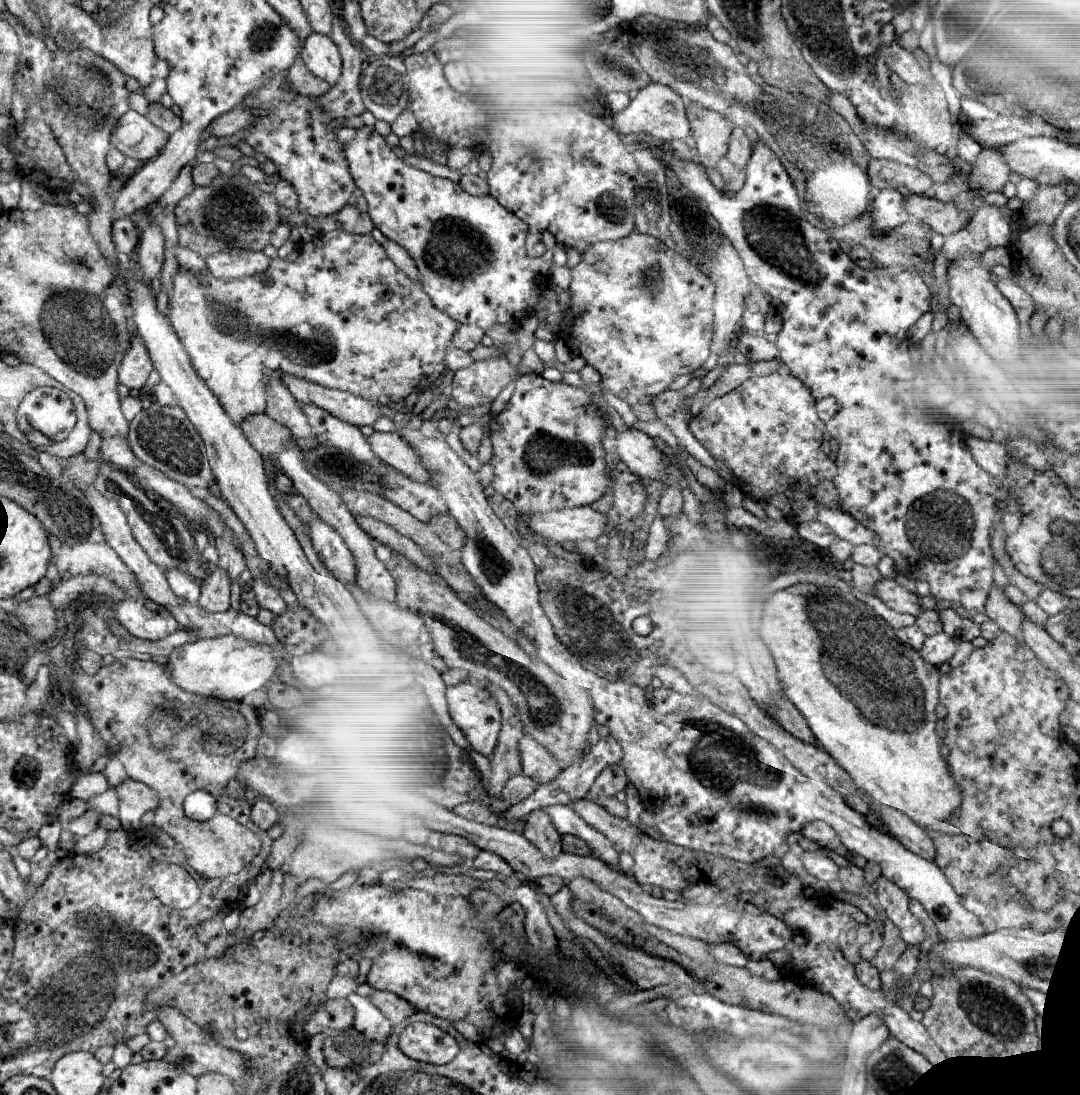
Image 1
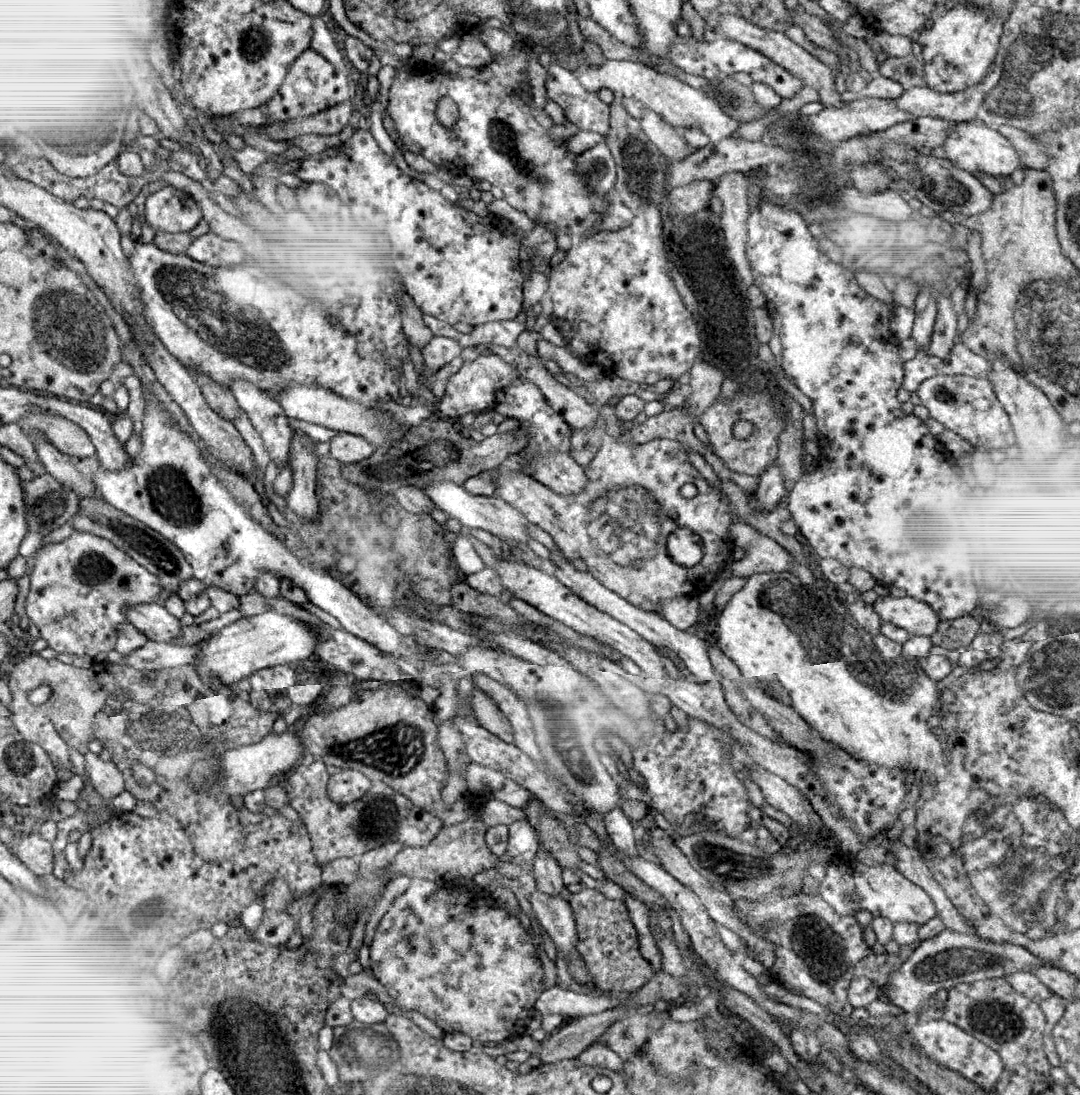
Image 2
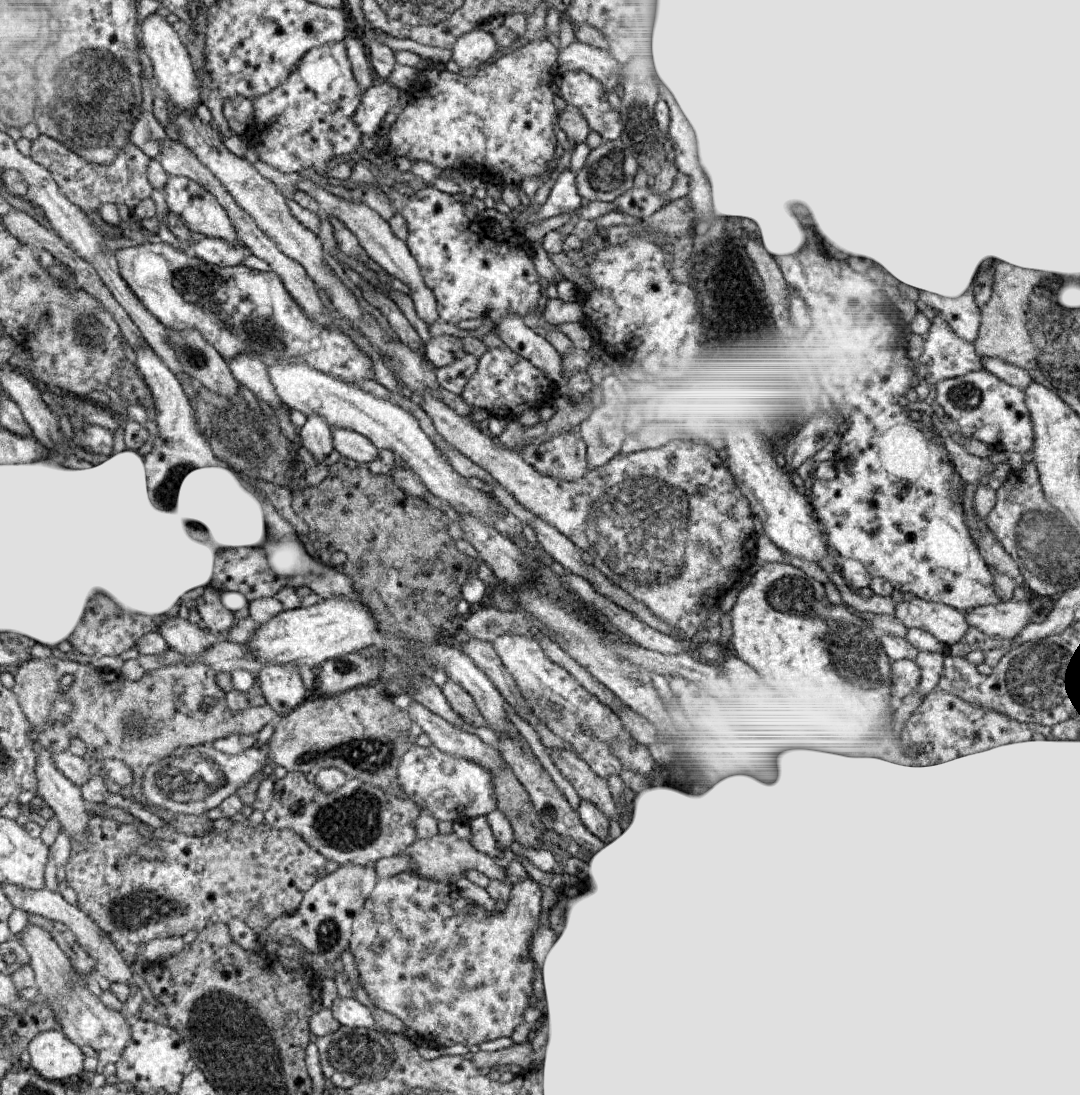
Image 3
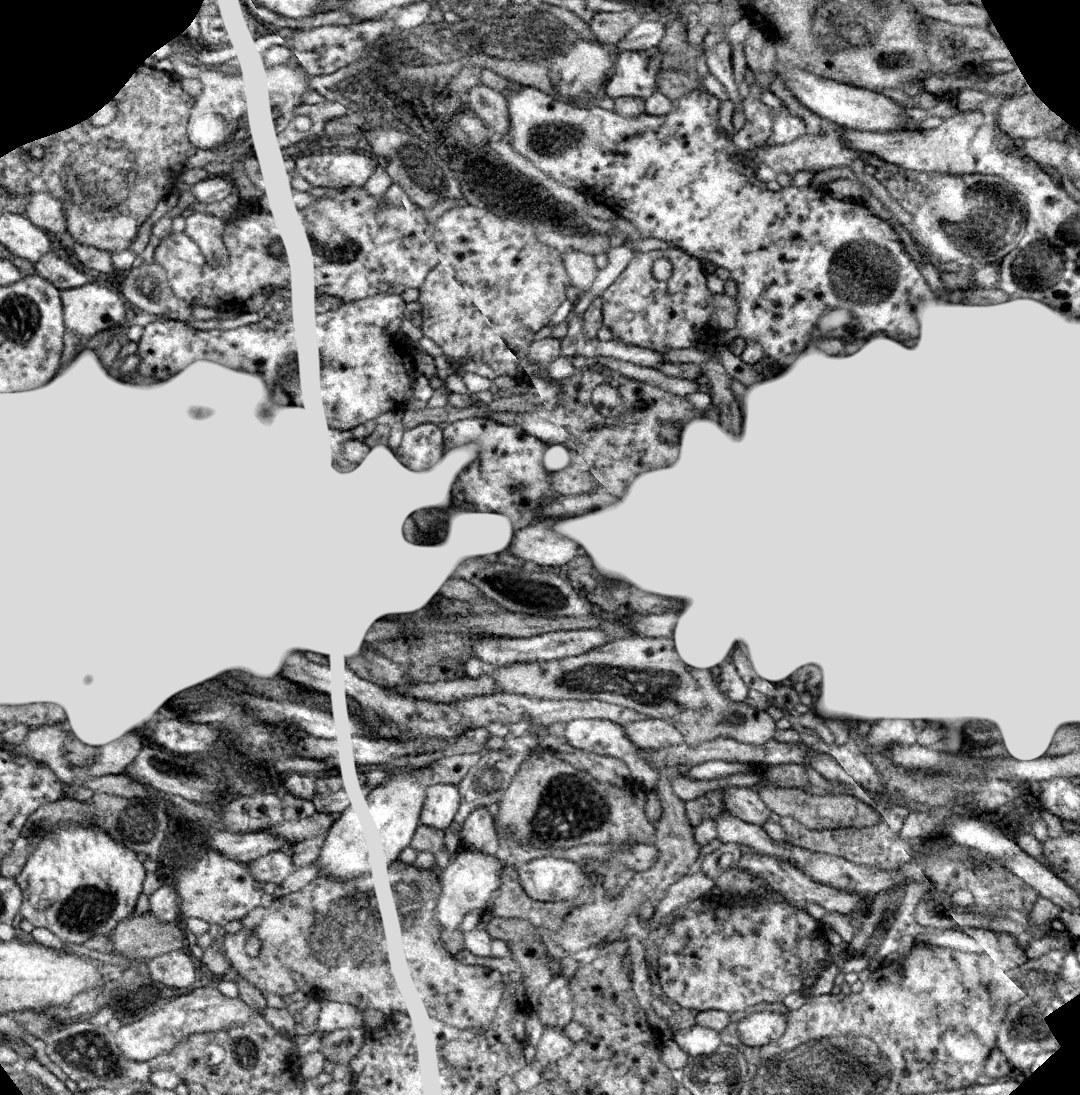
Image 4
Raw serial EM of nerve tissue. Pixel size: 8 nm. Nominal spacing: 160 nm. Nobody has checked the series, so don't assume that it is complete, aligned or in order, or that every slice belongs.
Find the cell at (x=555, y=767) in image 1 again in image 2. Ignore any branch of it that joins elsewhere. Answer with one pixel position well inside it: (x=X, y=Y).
(x=488, y=715)

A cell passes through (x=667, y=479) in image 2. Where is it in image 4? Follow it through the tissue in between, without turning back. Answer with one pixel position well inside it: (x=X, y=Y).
(x=626, y=460)

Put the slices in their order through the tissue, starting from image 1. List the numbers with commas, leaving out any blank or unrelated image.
1, 4, 2, 3

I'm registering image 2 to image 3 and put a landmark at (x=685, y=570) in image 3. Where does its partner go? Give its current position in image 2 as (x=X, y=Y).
(x=669, y=571)

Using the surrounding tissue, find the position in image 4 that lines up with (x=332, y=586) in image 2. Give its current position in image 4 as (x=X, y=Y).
(x=427, y=704)

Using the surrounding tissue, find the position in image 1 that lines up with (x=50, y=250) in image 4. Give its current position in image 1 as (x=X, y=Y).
(x=323, y=0)

